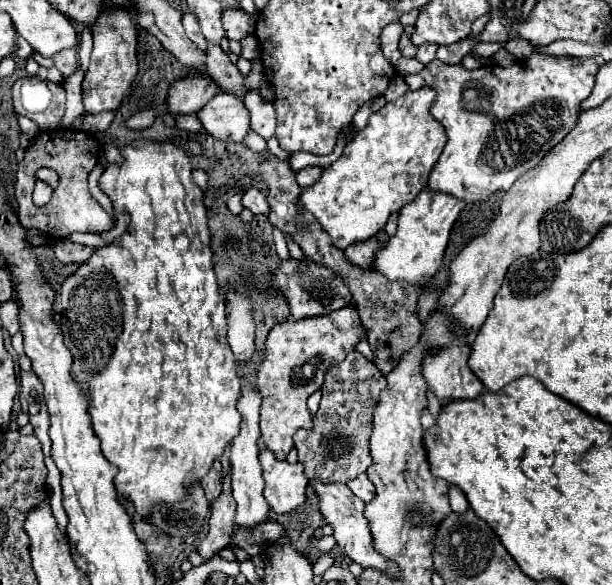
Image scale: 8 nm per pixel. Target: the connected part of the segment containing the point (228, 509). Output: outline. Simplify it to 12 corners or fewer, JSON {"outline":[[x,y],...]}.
{"outline":[[231,477],[211,505],[209,533],[197,553],[209,561],[231,543],[235,499]]}

